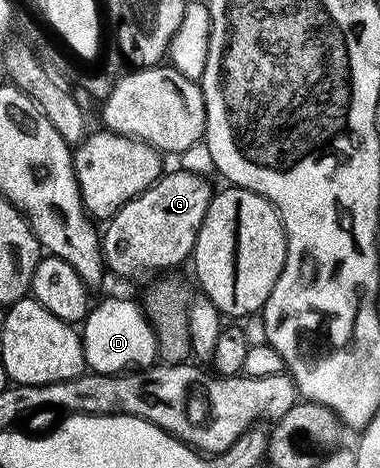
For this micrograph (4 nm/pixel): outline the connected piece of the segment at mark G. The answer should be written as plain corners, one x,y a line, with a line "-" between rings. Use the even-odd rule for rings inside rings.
184,169
166,170
143,193
136,195
127,205
113,214
104,224
101,235
101,253
110,272
125,279
137,279
140,275
152,276
177,269
181,262
193,254
203,217
215,194
215,187
204,174
-
153,271
153,272
152,272

